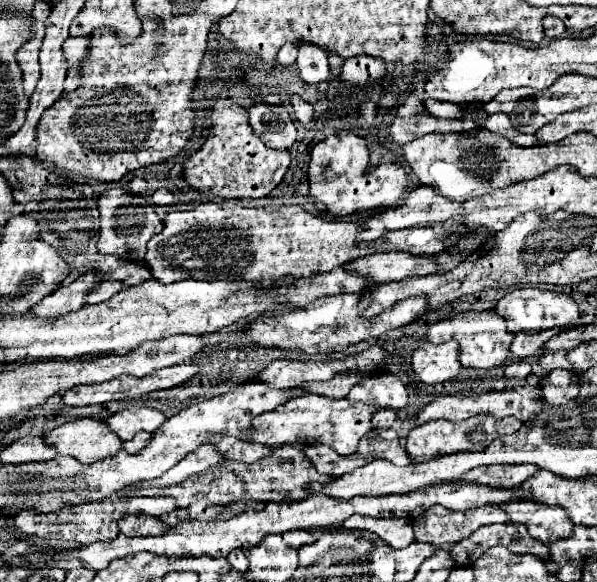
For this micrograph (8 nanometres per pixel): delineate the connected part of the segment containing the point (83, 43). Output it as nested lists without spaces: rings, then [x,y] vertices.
[[[69,37],[63,43],[63,51],[67,55],[69,61],[69,71],[67,71],[67,85],[65,85],[65,93],[71,93],[75,89],[81,87],[81,61],[89,55],[89,47],[91,47],[91,37]]]

